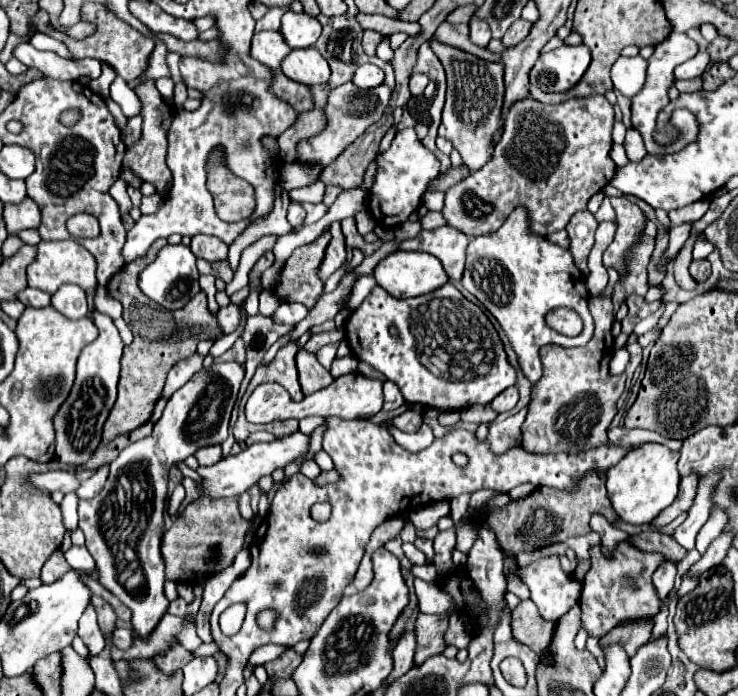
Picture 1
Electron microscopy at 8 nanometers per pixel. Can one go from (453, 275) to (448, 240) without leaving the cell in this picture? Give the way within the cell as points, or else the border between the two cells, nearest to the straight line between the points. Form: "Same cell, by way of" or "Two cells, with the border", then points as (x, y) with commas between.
Same cell, by way of (447, 258)

